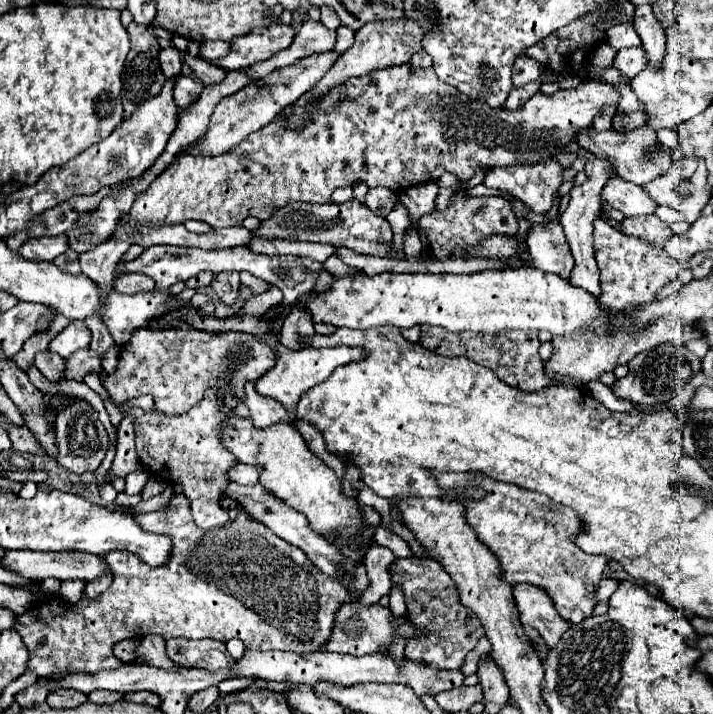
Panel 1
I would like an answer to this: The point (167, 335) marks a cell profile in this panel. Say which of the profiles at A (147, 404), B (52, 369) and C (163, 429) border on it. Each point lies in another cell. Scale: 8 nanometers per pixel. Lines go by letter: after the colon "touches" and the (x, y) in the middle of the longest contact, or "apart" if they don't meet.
A: touches (139, 396)
B: apart
C: touches (191, 407)

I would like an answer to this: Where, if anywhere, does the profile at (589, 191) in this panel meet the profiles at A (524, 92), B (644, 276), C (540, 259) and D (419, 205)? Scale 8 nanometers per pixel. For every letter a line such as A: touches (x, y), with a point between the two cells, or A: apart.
A: apart
B: touches (594, 257)
C: touches (568, 247)
D: apart

